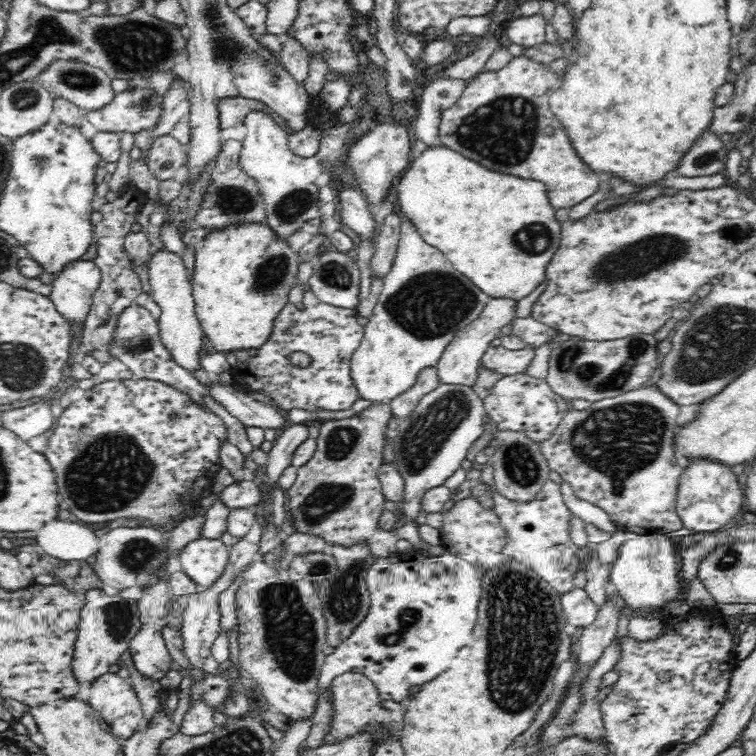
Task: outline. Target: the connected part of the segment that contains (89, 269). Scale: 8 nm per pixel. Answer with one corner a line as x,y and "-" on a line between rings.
80,260
71,264
52,282
50,298
63,318
77,328
86,322
92,296
102,280
100,268
93,260

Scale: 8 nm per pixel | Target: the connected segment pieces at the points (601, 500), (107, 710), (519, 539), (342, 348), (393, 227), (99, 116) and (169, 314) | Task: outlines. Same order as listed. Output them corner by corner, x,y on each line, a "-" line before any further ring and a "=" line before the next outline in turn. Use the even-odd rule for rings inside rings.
655,385
642,386
637,388
637,390
615,398
598,400
598,402
592,403
588,410
572,410
567,412
564,414
564,418
560,420
558,428
552,432
552,436
548,440
539,443
540,450
547,460
550,470
558,472
562,480
568,482
576,498
586,500
602,508
602,510
606,511
612,517
612,520
617,524
618,528
628,529
635,535
647,533
666,535
668,532
672,532
672,530
684,528
683,522
680,520
675,509
677,490
683,469
676,461
676,454
674,454
674,448
672,448
672,436
674,436
674,430
676,430
676,418
678,418
679,409
680,406
676,406
672,400
664,396
660,388
656,388
=
106,673
90,683
89,703
100,712
119,741
131,738
141,728
143,710
128,679
=
548,480
542,488
544,498
532,502
514,502
504,498
494,491
494,506
492,511
500,517
500,523
508,531
509,540
503,553
511,558
518,559
543,578
561,595
570,592
574,585
574,574
580,568
580,560
576,553
580,547
571,542
569,536
569,522
574,517
565,505
561,488
556,482
=
311,291
305,292
300,308
288,302
279,312
271,338
258,348
257,354
249,356
246,362
238,361
236,366
231,367
233,382
247,390
247,393
265,395
275,401
280,409
287,412
292,409
304,409
310,412
349,410
354,402
360,399
350,375
351,356
363,340
363,327
358,324
357,317
356,309
337,308
320,302
-
298,350
310,356
309,366
301,368
292,365
288,358
292,352
298,352
=
395,212
384,218
375,241
374,255
370,261
374,277
384,279
392,269
401,235
401,224
402,220
=
132,87
115,94
110,104
90,110
87,118
99,131
151,132
162,116
163,102
164,97
148,87
=
166,248
152,254
152,259
148,264
148,275
150,275
150,287
152,287
150,296
161,310
157,321
160,327
160,339
176,364
188,372
202,370
200,350
205,346
203,342
205,335
195,313
191,280
187,278
183,258

